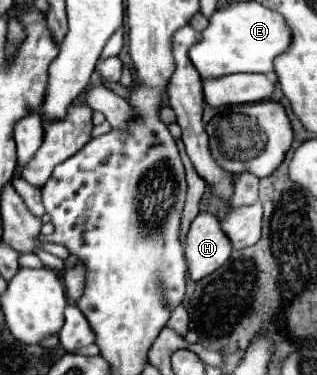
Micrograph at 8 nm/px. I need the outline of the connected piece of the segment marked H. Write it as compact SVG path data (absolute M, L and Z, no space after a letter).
M200 212L190 224L184 250L188 274L198 282L230 260L232 244L220 228L220 220L210 212Z

